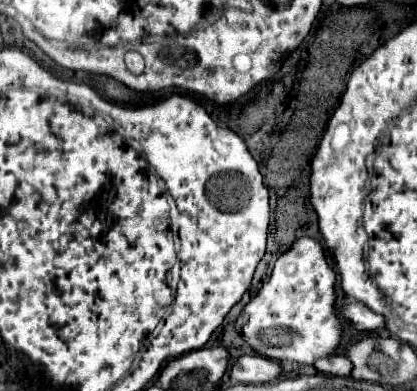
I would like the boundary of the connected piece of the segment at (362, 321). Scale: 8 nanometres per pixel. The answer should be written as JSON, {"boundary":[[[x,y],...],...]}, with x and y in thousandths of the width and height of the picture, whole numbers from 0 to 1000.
{"boundary":[[[842,772],[832,777],[823,793],[818,793],[818,808],[827,818],[842,818],[847,834],[856,844],[871,844],[871,849],[904,849],[904,844],[918,844],[923,839],[923,813],[914,803],[899,803],[890,798],[875,777],[866,772]]]}

